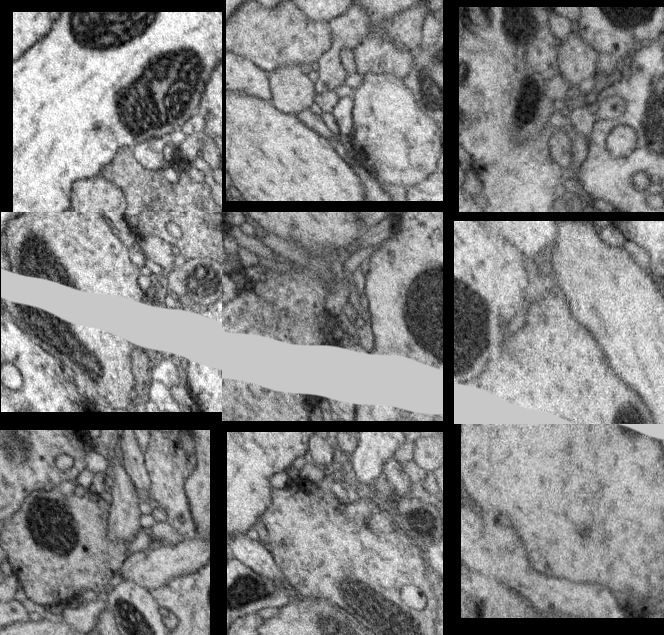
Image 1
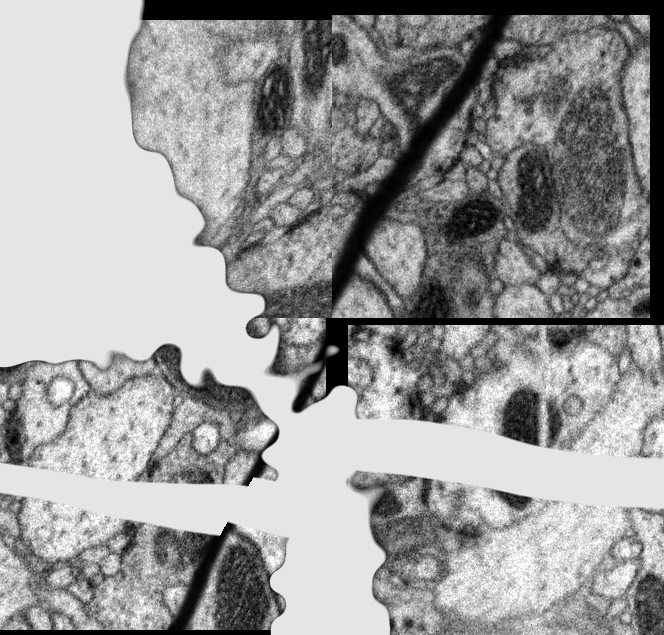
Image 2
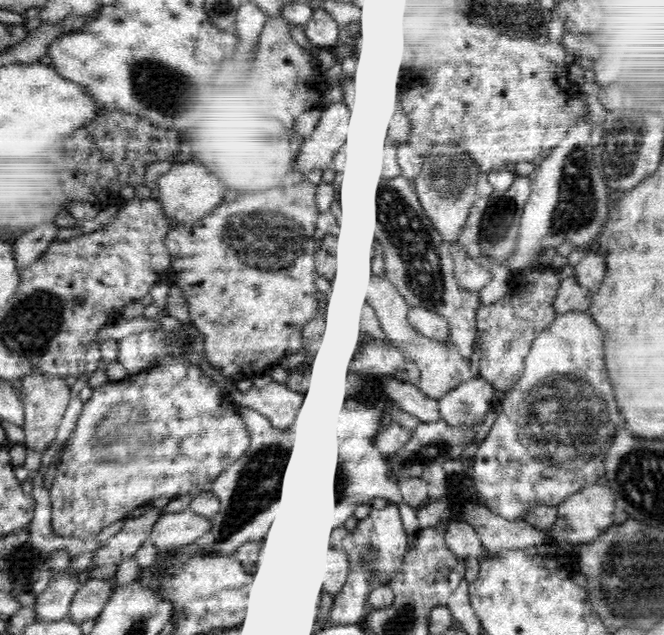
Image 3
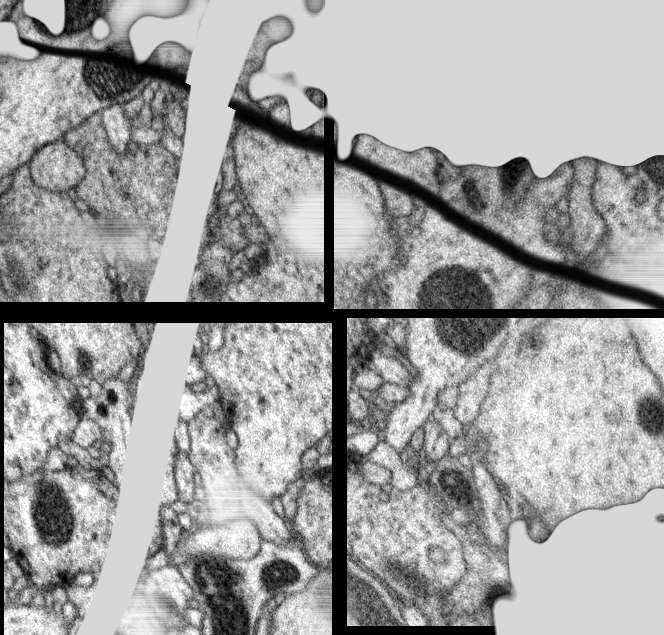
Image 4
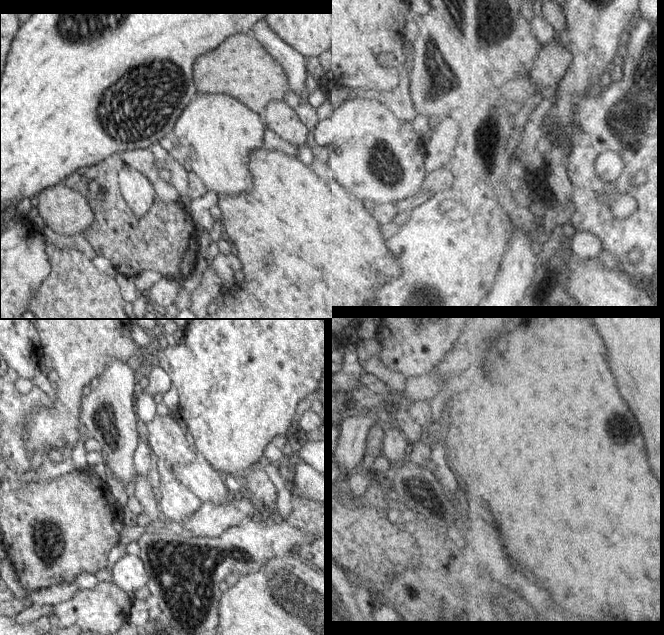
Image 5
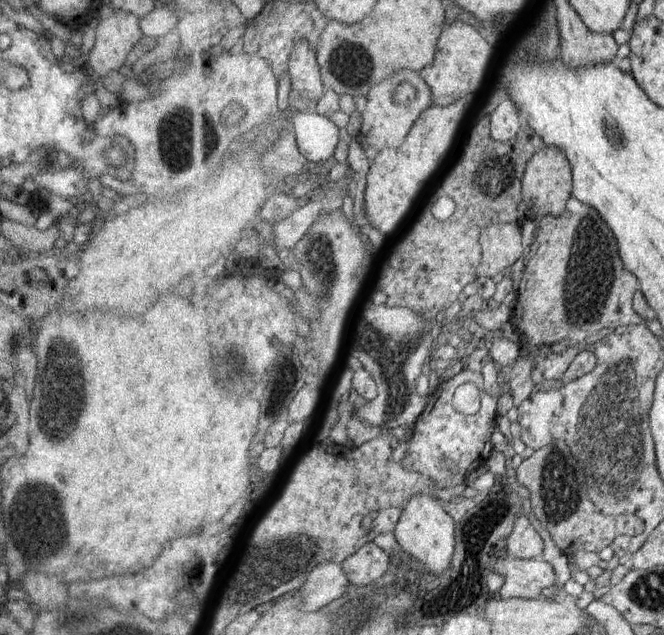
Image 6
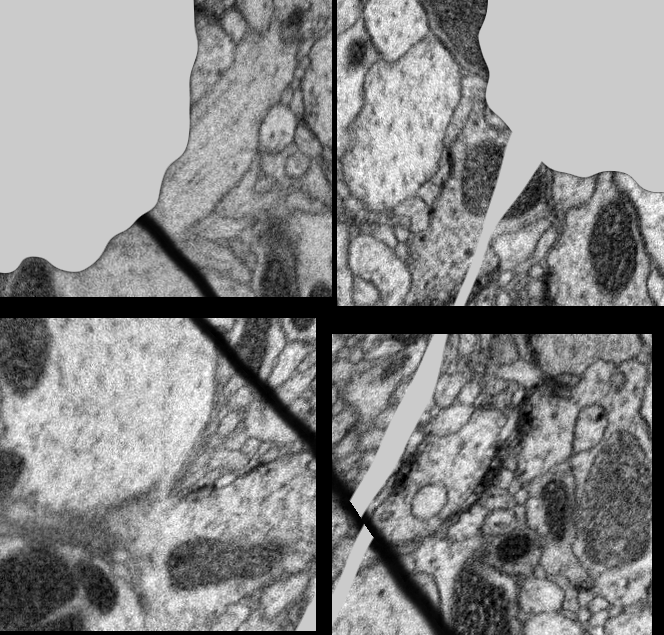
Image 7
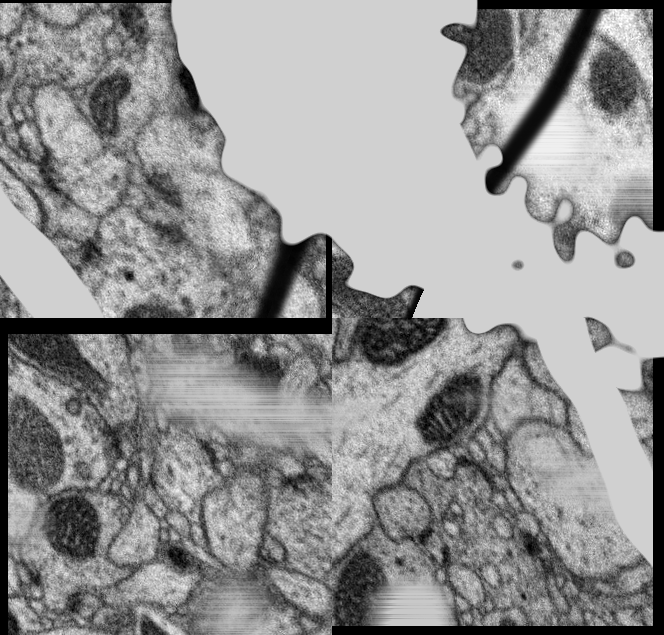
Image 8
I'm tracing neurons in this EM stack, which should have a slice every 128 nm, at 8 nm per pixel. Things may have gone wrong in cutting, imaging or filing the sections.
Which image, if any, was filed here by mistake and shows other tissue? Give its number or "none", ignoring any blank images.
3

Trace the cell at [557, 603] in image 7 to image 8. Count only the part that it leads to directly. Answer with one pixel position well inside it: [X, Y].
[137, 545]

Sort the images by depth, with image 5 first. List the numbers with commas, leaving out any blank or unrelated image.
5, 4, 1, 8, 6, 2, 7

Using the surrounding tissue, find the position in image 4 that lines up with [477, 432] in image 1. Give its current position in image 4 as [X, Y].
[499, 414]

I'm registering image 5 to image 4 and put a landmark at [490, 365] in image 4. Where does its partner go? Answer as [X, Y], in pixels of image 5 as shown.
[451, 370]

